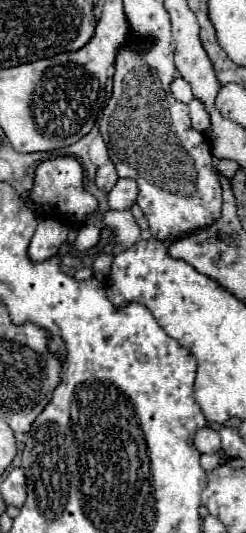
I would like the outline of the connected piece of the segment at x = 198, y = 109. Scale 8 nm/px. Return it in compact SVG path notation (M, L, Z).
M192 99L190 101L190 119L192 119L192 127L204 135L210 133L210 113L208 109L204 109L204 103L200 99Z

